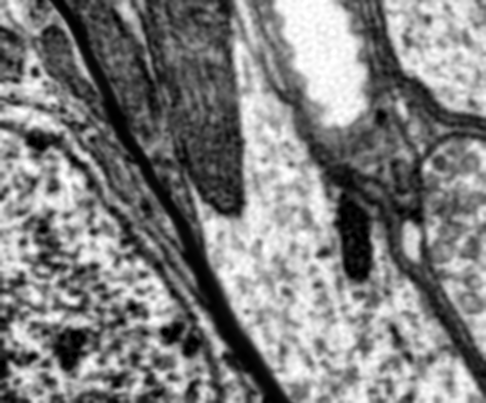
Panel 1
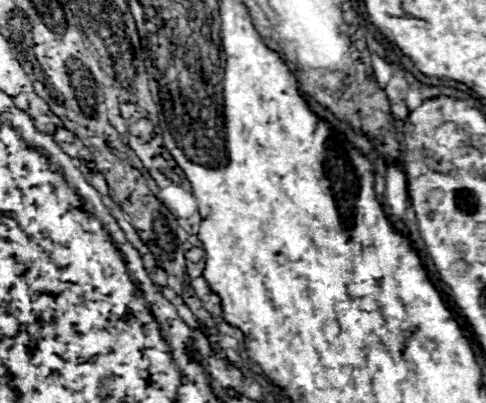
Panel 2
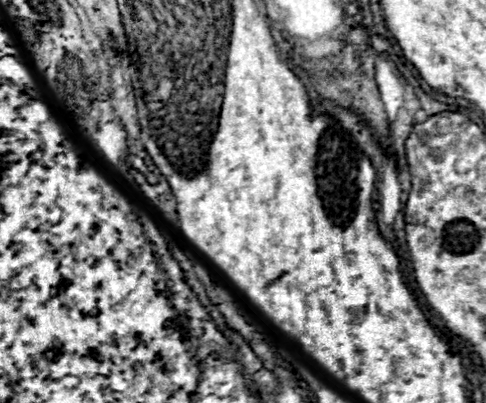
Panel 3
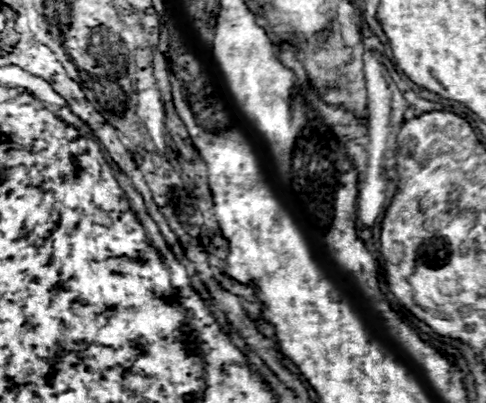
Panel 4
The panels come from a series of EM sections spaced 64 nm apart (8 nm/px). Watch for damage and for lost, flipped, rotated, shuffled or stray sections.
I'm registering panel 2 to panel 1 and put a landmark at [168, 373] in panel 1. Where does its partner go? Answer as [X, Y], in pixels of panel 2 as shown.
[124, 359]

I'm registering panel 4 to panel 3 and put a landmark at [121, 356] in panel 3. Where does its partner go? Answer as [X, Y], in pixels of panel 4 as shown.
[122, 358]

